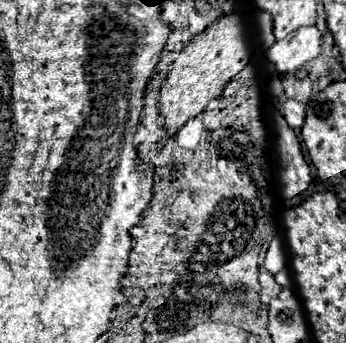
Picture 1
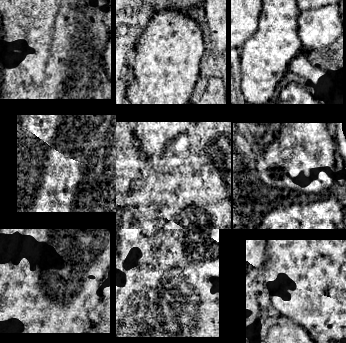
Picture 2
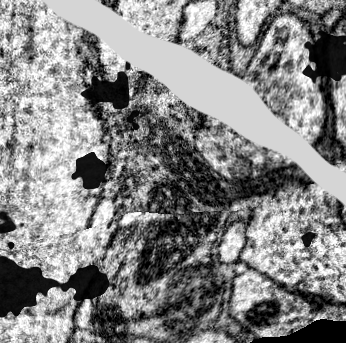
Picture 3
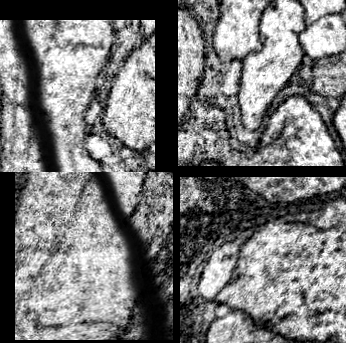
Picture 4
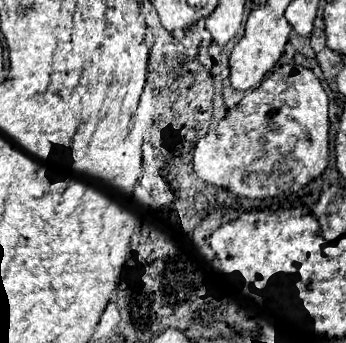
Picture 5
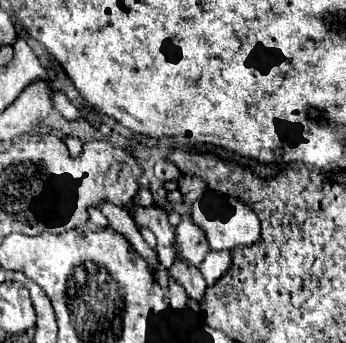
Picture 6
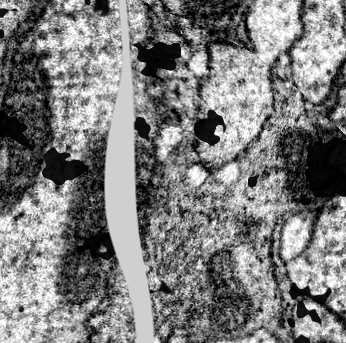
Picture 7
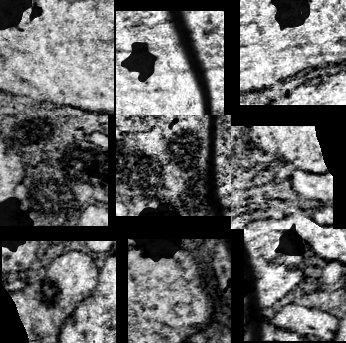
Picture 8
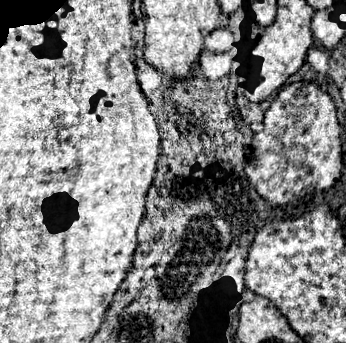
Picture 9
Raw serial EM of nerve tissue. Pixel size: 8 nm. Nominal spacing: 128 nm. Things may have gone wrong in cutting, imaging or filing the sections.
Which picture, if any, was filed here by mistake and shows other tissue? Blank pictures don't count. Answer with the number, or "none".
6

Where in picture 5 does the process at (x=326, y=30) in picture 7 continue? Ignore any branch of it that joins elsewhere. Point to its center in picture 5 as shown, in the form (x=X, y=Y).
(x=266, y=35)

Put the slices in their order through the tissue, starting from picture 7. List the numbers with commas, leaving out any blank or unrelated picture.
7, 2, 1, 4, 3, 9, 8, 5

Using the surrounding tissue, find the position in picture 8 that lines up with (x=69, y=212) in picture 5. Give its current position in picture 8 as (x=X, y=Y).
(x=102, y=34)

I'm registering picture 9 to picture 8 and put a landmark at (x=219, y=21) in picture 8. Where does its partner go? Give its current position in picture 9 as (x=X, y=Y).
(x=53, y=65)

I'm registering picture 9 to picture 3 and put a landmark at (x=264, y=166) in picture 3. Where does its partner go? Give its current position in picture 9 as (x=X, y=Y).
(x=309, y=186)

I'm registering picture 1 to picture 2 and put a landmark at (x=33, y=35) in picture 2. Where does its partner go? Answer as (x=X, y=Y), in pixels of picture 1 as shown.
(x=49, y=64)

